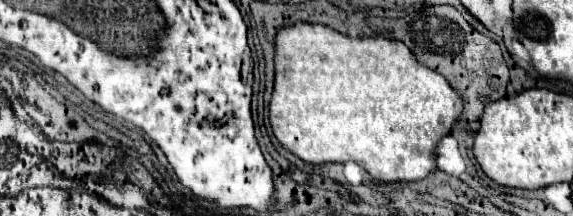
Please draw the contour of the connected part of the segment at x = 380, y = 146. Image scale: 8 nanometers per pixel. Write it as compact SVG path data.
M298 22L276 36L276 84L270 122L280 144L304 162L356 162L378 182L420 182L436 172L436 146L462 114L462 96L438 72L418 64L406 44L388 38L350 38L322 24Z

